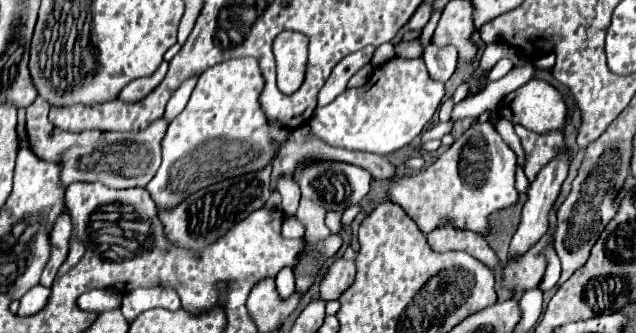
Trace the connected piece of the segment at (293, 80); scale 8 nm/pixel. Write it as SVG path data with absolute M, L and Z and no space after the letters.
M284 32L274 42L276 79L281 92L291 95L303 83L308 58L308 38L298 32Z

